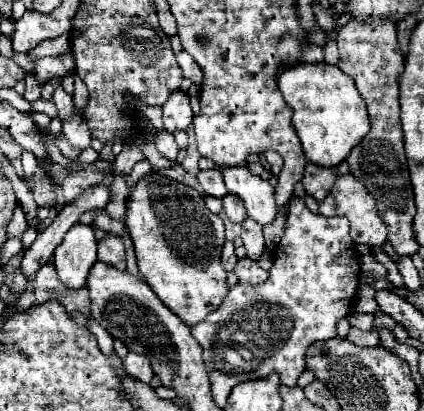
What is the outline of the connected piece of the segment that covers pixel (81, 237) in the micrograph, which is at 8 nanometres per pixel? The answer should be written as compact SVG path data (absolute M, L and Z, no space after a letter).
M75 224L55 248L53 266L67 288L83 288L91 266L97 262L97 240L91 226Z

